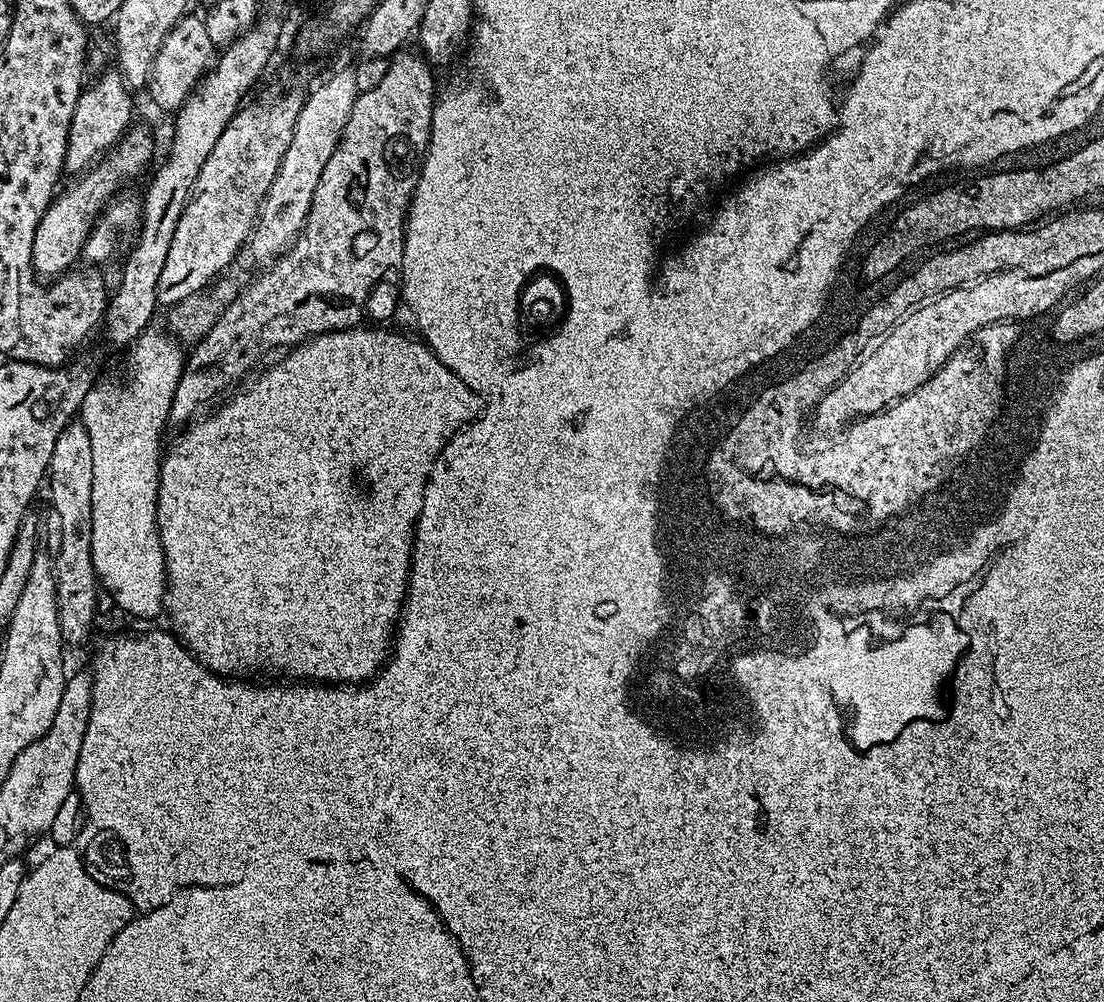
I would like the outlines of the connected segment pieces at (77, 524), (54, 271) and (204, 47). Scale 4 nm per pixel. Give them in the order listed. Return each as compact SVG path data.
M79 420L69 421L55 439L46 473L50 500L58 518L58 548L53 553L56 574L56 596L100 596L100 586L91 559L91 487L94 480L94 458L86 428Z
M135 128L125 132L120 141L108 149L87 172L77 175L73 179L76 181L64 193L61 191L42 214L34 230L34 246L32 247L32 265L37 277L48 282L55 281L71 269L68 267L76 259L78 261L81 259L84 243L92 232L96 217L123 189L120 187L127 180L134 179L151 162L152 136L144 128Z
M185 14L170 34L166 34L158 54L152 60L152 75L146 85L146 92L152 95L153 102L169 114L183 107L214 63L214 45L210 42L210 34L206 34L203 19L192 15Z

